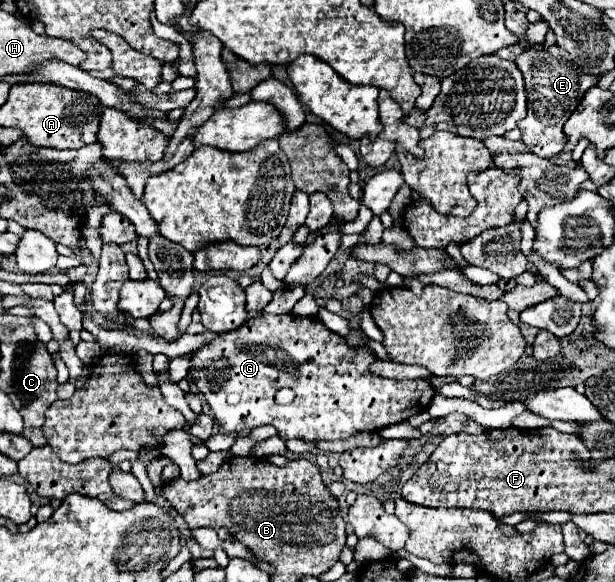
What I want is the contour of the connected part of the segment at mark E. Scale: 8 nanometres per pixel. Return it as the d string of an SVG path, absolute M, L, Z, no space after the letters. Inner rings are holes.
M535 46L515 60L517 68L523 72L527 88L527 116L517 124L521 130L521 140L539 158L555 158L563 152L567 136L563 134L565 120L575 112L581 98L589 88L597 84L597 76L587 76L583 70L569 62L565 52L553 46Z

